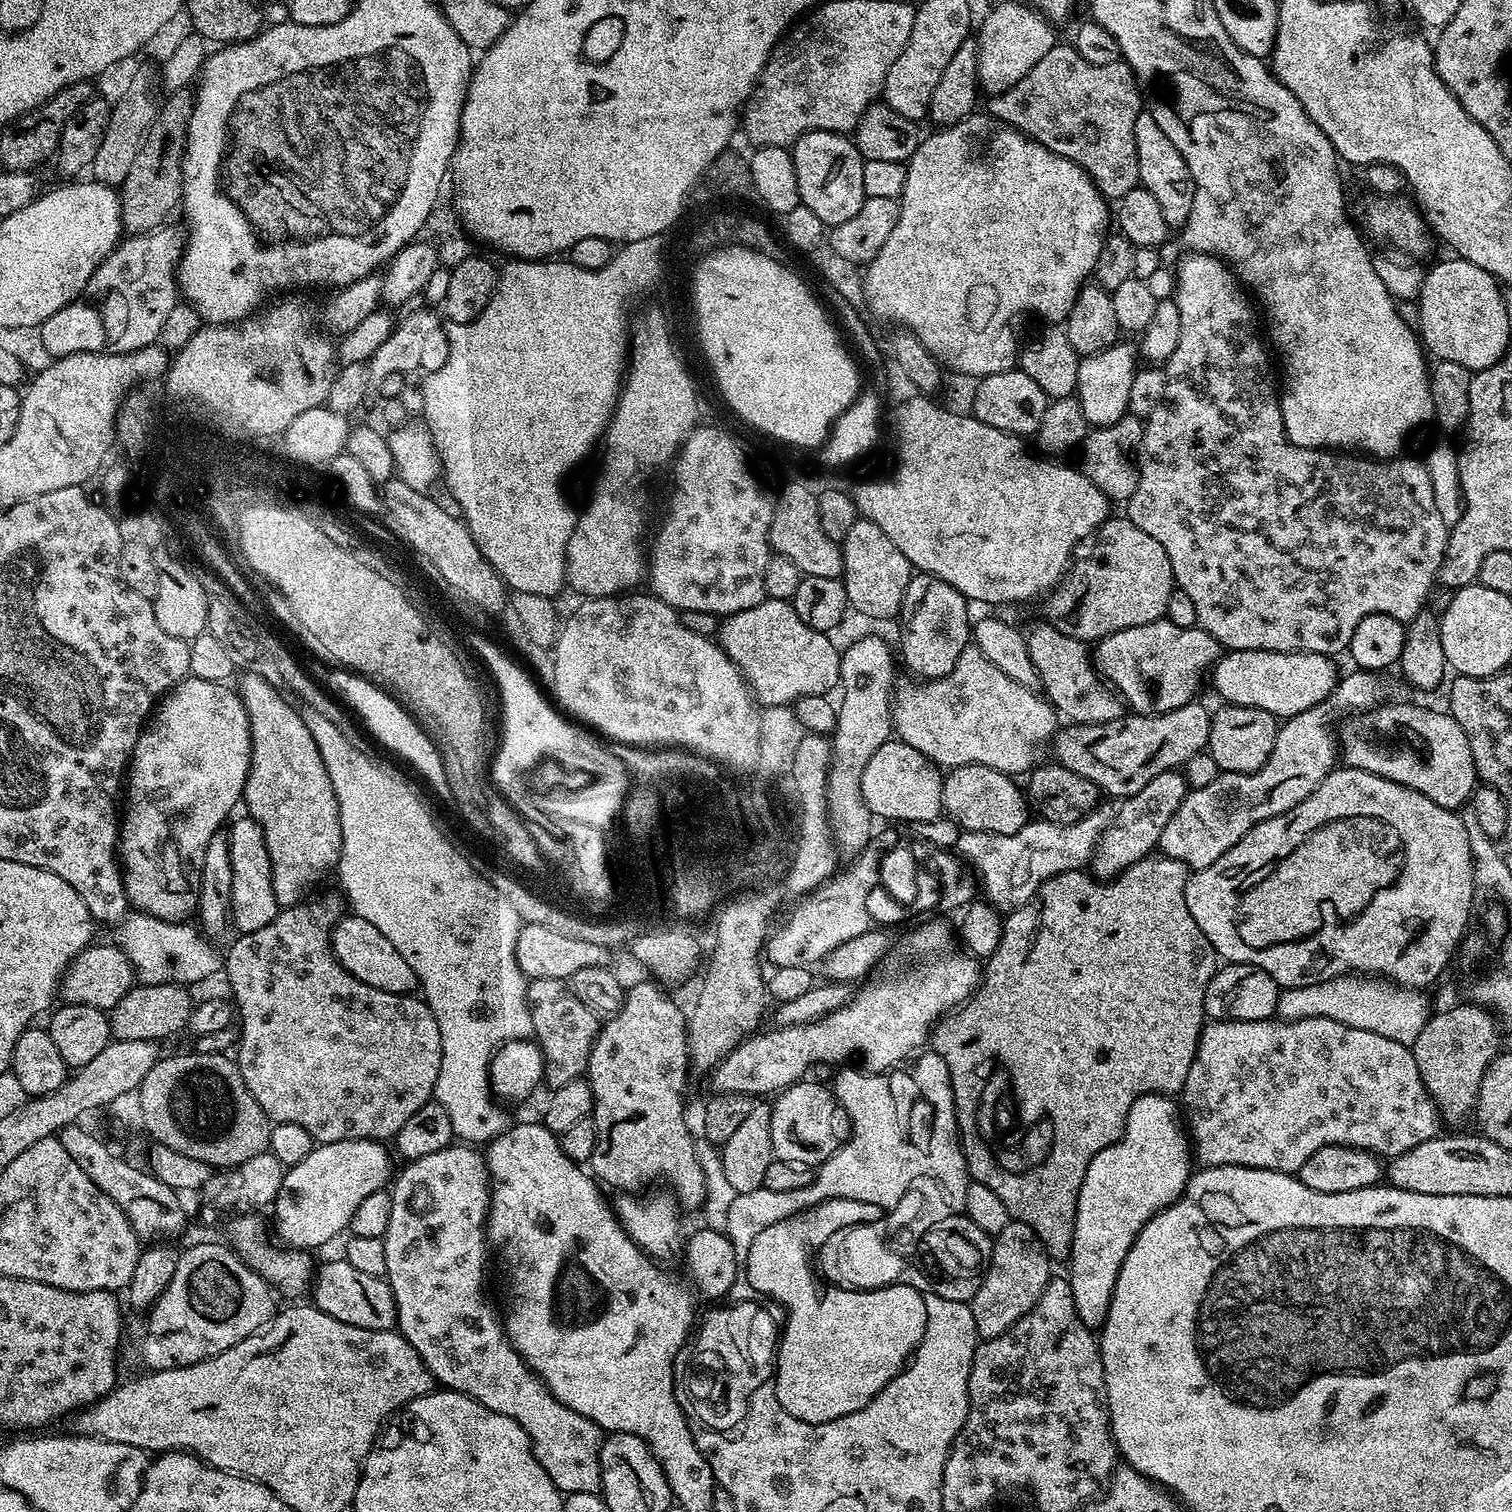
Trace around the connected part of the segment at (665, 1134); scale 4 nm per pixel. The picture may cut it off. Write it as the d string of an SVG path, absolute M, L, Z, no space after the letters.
M640 980L625 991L623 1006L601 1027L588 1059L586 1079L592 1088L590 1119L596 1125L590 1172L601 1185L620 1188L616 1190L624 1194L639 1193L655 1185L652 1184L655 1180L665 1180L681 1209L700 1210L706 1198L706 1174L698 1166L696 1140L684 1121L684 1083L690 1073L686 1012L660 989L663 987L659 983L648 980Z

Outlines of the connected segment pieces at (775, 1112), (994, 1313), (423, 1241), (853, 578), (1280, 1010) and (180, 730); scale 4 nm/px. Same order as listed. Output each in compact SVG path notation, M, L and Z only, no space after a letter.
M801 1079L784 1089L771 1101L770 1142L776 1160L802 1162L809 1166L825 1164L837 1150L844 1147L852 1134L852 1119L836 1098L831 1087L811 1084Z
M1012 1220L1002 1231L995 1233L992 1255L988 1258L988 1269L984 1271L982 1286L978 1286L970 1301L976 1335L981 1341L1010 1330L1018 1318L1025 1316L1035 1306L1050 1279L1048 1264L1048 1252L1030 1226Z
M453 1142L447 1148L437 1150L435 1154L426 1154L426 1158L418 1158L417 1160L405 1163L403 1167L404 1169L401 1172L399 1169L398 1175L390 1184L390 1191L392 1193L390 1226L386 1226L386 1234L382 1238L386 1246L386 1279L392 1291L394 1306L396 1307L395 1327L400 1335L406 1338L406 1342L410 1342L410 1346L414 1346L414 1350L418 1350L422 1362L430 1370L433 1381L437 1385L454 1392L466 1394L470 1398L474 1398L482 1406L486 1406L495 1412L506 1414L510 1418L514 1418L514 1422L518 1422L518 1426L522 1426L522 1430L526 1430L526 1434L532 1443L532 1453L538 1458L542 1470L546 1470L546 1474L550 1474L550 1482L554 1482L554 1486L560 1489L561 1493L599 1493L600 1483L602 1482L602 1470L600 1469L602 1429L594 1422L590 1422L590 1418L582 1418L582 1414L570 1410L570 1406L564 1406L562 1402L558 1402L558 1398L552 1396L551 1390L538 1379L536 1373L529 1368L524 1359L509 1344L508 1335L504 1332L501 1317L498 1315L498 1312L496 1316L491 1302L488 1301L487 1294L484 1293L484 1267L488 1264L488 1252L490 1253L490 1244L486 1239L490 1177L485 1153L463 1142Z
M858 519L854 522L850 534L842 541L844 550L844 575L846 598L849 609L860 616L869 616L872 620L892 620L901 615L906 590L910 586L914 569L912 563L874 526L874 522Z
M1349 974L1335 976L1321 984L1311 984L1301 988L1285 988L1278 998L1276 1016L1281 1020L1301 1020L1302 1018L1334 1018L1334 1022L1342 1022L1346 1026L1354 1026L1358 1030L1370 1030L1374 1034L1382 1034L1382 1038L1390 1038L1394 1042L1402 1042L1411 1046L1418 1038L1422 1026L1426 1026L1430 1009L1423 991L1415 988L1401 988L1383 978L1373 978L1368 974Z
M193 675L181 680L155 705L134 746L126 769L126 803L118 824L118 859L128 903L137 913L184 922L197 911L206 846L241 803L252 761L252 739L244 702L228 687L227 683L202 682Z

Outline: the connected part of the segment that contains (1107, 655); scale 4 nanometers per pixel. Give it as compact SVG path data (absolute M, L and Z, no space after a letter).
M1161 618L1102 637L1094 648L1094 663L1097 672L1135 715L1157 716L1193 703L1200 683L1205 683L1221 655L1219 642L1206 629L1176 626Z

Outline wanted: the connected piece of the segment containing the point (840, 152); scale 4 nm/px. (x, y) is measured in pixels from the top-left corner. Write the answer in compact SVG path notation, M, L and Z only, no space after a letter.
M826 130L802 134L791 145L794 175L798 177L800 203L814 210L826 226L835 226L854 218L865 202L862 170L865 159L847 135Z

